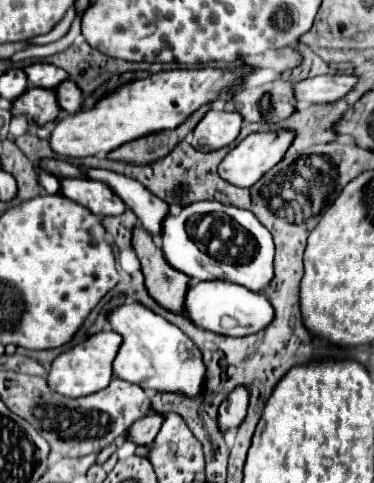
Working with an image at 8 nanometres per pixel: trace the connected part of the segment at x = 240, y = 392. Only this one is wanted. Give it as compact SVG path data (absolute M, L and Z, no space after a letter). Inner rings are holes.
M235 387L229 397L219 407L219 429L227 431L233 425L239 425L249 407L249 389L247 387Z

